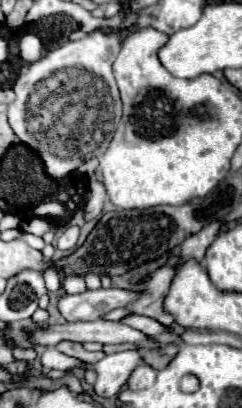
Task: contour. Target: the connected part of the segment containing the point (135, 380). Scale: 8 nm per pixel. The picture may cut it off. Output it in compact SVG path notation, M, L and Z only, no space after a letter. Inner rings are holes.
M140 364L128 378L128 388L130 390L144 390L148 386L154 384L156 378L156 370L150 368L148 364Z

